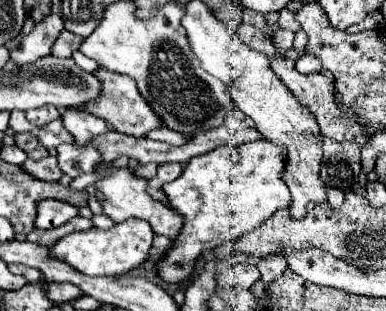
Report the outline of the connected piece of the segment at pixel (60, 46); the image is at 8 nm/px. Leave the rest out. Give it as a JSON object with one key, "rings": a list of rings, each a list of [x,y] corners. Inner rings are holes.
{"rings":[[[63,31],[61,35],[59,35],[59,39],[55,41],[55,45],[53,45],[53,55],[57,55],[57,57],[71,57],[71,53],[75,51],[75,49],[79,49],[79,43],[83,41],[83,37],[79,37],[79,35],[73,35],[73,33],[69,33],[69,31]]]}

